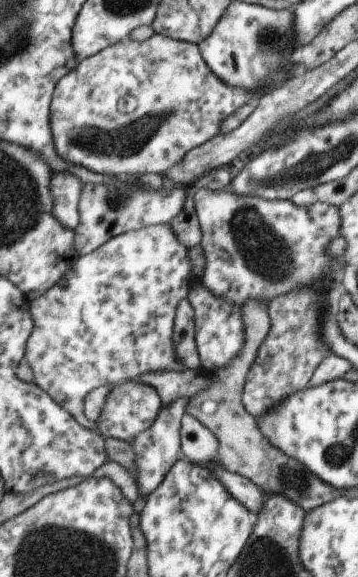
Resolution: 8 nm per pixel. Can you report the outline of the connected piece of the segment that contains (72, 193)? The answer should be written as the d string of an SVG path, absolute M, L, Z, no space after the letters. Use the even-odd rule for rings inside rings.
M54 174L51 180L52 215L66 229L74 231L78 225L78 201L83 183L72 174Z

